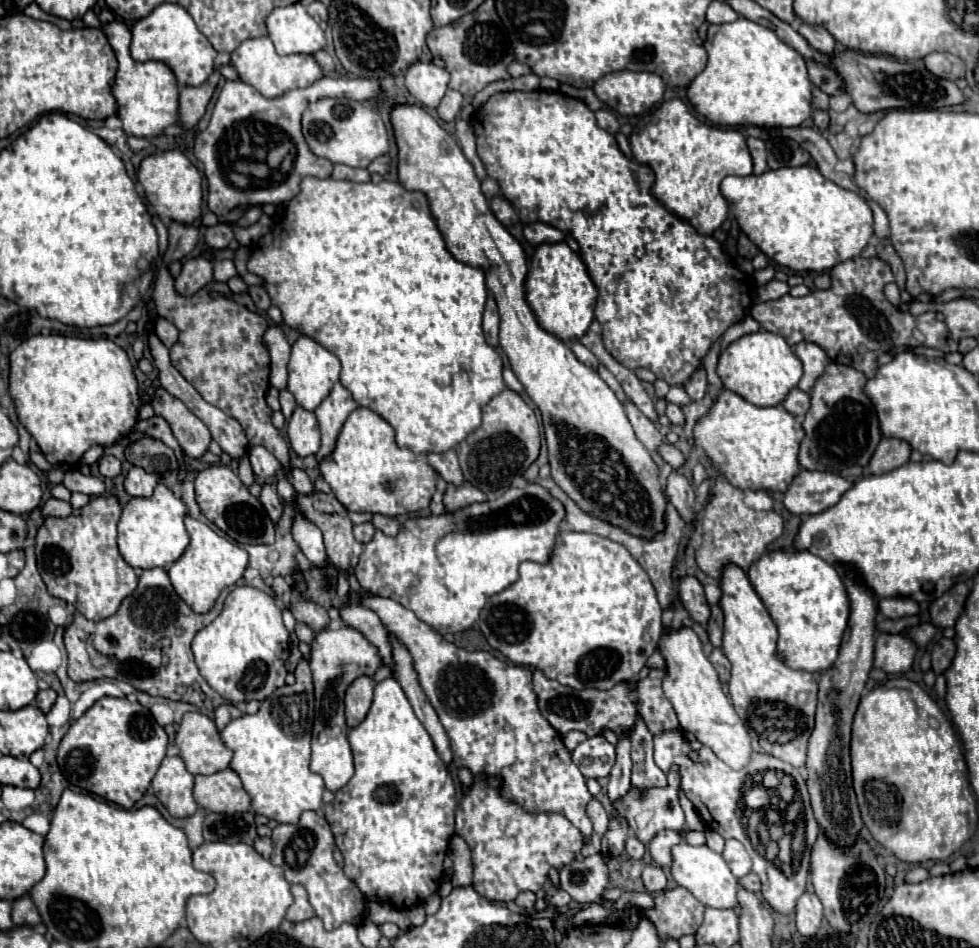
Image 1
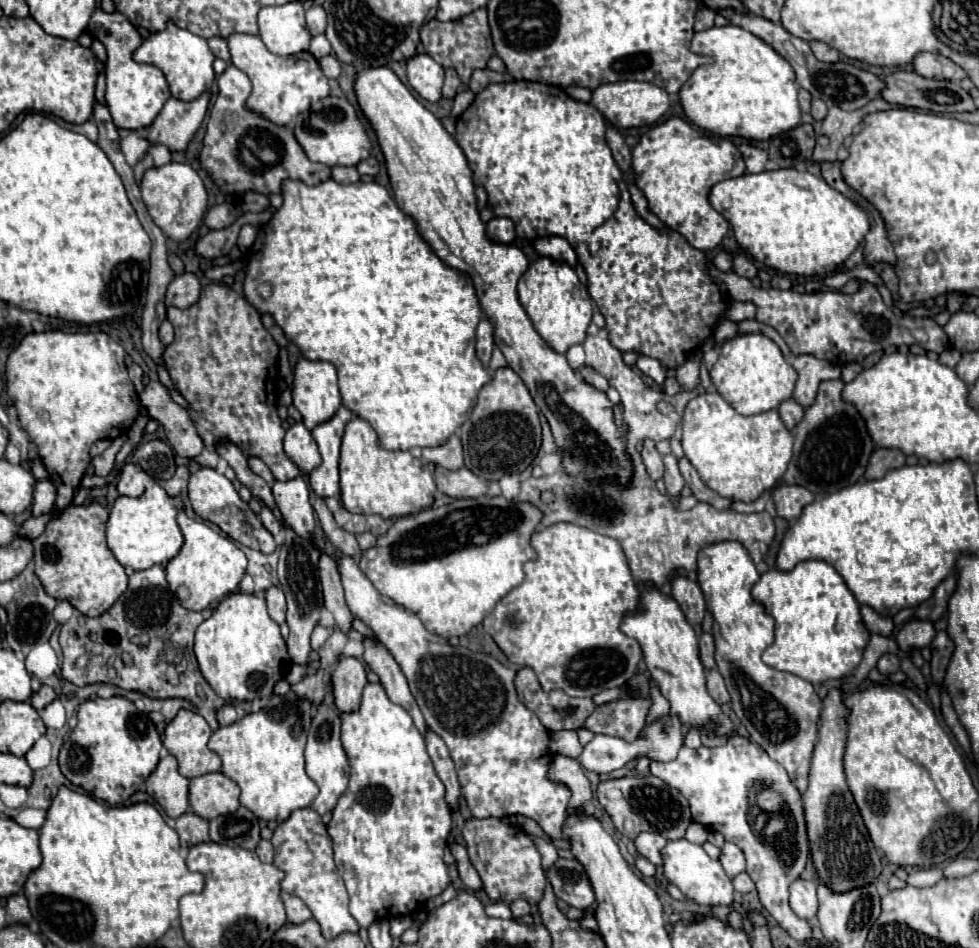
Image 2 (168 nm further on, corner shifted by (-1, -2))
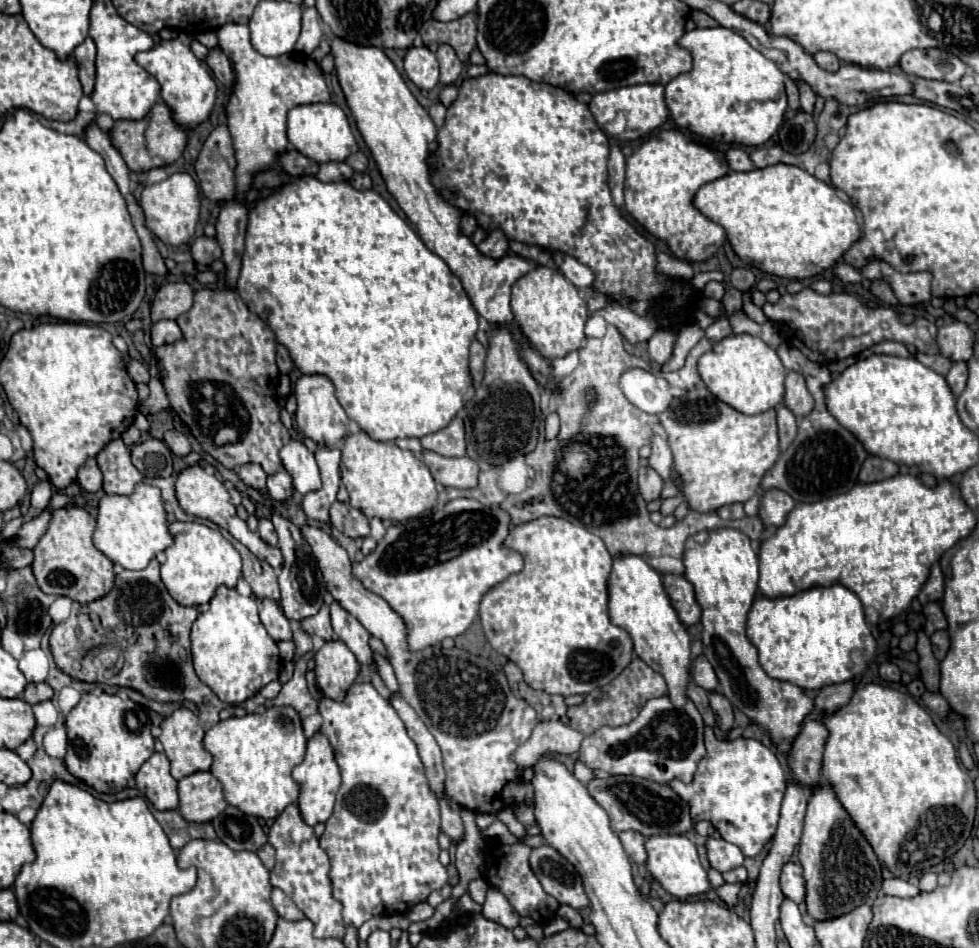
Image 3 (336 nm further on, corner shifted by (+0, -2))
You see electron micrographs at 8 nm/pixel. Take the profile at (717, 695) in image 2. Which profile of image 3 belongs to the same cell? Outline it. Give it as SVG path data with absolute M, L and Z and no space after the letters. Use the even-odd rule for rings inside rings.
M712 692L710 694L710 706L716 714L716 724L718 728L728 734L732 730L732 724L734 724L734 712L732 712L732 704L720 694L720 692Z

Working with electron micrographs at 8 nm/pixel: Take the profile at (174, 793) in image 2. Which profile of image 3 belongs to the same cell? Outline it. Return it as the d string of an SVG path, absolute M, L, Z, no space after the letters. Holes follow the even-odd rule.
M154 752L140 766L134 780L156 810L174 810L178 806L178 782L170 776L170 762L164 754Z

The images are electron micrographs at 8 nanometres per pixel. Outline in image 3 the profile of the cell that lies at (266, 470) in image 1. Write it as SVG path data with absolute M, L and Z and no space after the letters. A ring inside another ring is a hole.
M244 464L238 468L238 476L240 480L254 488L254 490L264 490L266 488L266 472L258 466L258 464Z

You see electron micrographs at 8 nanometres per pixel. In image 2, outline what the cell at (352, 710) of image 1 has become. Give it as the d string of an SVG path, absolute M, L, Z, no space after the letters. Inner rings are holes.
M339 658L337 670L333 672L333 696L335 696L335 706L339 712L355 712L359 710L361 704L361 694L363 688L367 686L367 676L361 660L357 658Z

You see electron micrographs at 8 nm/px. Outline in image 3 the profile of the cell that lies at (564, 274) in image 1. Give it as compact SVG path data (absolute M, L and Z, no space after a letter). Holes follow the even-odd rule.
M538 266L536 270L522 276L512 286L512 314L528 344L546 360L562 358L582 346L584 324L588 318L588 306L580 298L578 290L558 270Z

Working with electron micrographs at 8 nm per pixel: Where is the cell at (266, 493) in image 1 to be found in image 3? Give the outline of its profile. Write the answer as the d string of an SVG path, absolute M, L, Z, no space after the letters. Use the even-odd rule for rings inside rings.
M260 518L260 524L258 524L258 536L270 544L270 546L278 546L278 538L276 538L276 532L274 532L274 526L268 518Z

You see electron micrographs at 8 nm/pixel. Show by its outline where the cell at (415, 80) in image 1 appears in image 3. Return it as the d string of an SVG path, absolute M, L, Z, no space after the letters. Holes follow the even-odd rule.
M412 46L404 56L404 72L406 76L424 90L432 90L438 84L438 60L436 54L426 46Z

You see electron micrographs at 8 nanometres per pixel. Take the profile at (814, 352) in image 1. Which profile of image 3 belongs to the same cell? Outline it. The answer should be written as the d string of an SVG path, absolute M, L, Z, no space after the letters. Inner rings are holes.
M788 372L786 376L786 390L784 390L784 404L796 416L804 418L814 408L814 400L806 388L806 382L798 372Z

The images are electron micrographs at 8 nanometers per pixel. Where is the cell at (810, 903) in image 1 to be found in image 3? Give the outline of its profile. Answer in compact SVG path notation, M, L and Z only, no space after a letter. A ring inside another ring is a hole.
M786 862L786 864L782 866L782 872L780 872L780 888L782 888L784 896L790 898L790 900L794 900L796 904L800 904L800 902L804 900L806 888L804 888L800 864Z

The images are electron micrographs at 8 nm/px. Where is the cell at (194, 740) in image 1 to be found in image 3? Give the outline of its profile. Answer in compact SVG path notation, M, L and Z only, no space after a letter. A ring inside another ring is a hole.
M178 708L162 720L160 742L170 760L170 774L180 780L212 766L212 756L204 750L204 730L198 728L198 718L188 708Z

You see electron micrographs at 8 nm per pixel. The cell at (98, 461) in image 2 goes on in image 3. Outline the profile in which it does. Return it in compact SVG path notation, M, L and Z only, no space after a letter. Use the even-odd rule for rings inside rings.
M88 460L76 474L76 484L82 492L98 492L102 488L102 472L96 460Z

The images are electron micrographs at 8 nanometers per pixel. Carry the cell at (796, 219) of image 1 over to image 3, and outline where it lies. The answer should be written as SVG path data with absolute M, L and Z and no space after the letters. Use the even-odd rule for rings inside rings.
M774 164L766 168L754 168L750 172L728 172L726 176L704 184L694 194L694 206L708 220L724 228L732 248L744 264L788 280L804 280L824 272L826 268L834 266L860 238L860 224L856 224L852 204L838 198L832 186L790 164Z

